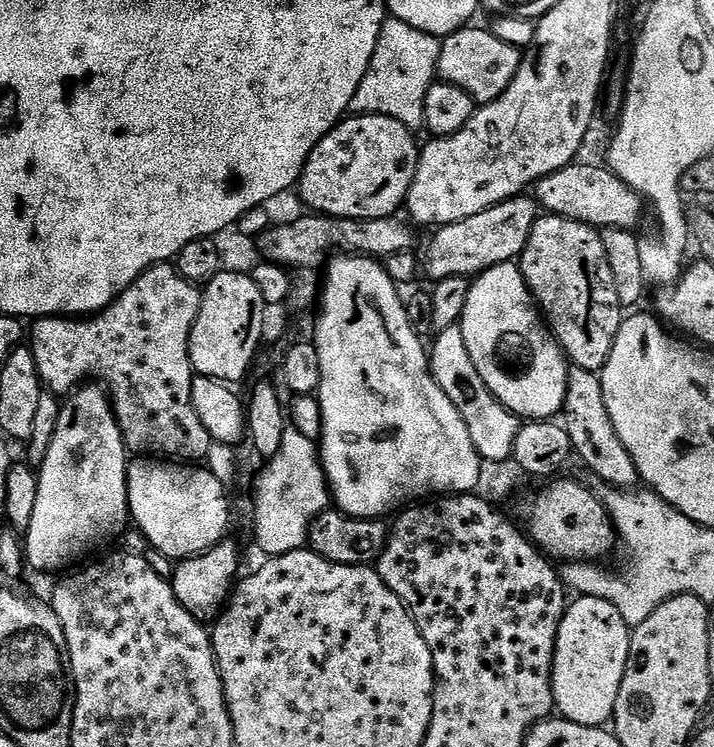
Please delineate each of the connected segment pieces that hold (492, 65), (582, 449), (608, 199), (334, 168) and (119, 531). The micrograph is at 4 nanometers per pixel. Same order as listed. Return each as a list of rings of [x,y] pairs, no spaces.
[[[472,27],[459,28],[457,32],[443,37],[436,71],[443,83],[466,90],[466,94],[470,94],[477,105],[483,106],[494,102],[510,86],[520,69],[522,52],[513,44],[502,42],[502,38],[498,38],[487,27]]]
[[[575,366],[568,369],[566,394],[562,411],[562,420],[570,434],[572,451],[580,460],[612,490],[632,490],[641,483],[640,471],[631,457],[630,451],[622,444],[603,397],[602,380],[590,370]]]
[[[573,162],[566,165],[562,170],[550,174],[546,178],[536,181],[534,185],[534,199],[545,213],[553,216],[565,216],[571,220],[581,220],[584,224],[590,225],[594,229],[602,228],[631,228],[637,227],[636,223],[646,212],[645,201],[626,182],[622,182],[607,166],[599,168],[596,164],[580,164]]]
[[[349,115],[331,128],[314,146],[298,181],[298,193],[311,211],[325,216],[337,216],[343,220],[365,220],[397,215],[405,207],[408,191],[414,182],[416,167],[420,161],[420,148],[413,133],[402,122],[389,116]]]
[[[100,386],[77,388],[63,401],[58,418],[58,430],[54,430],[54,442],[50,442],[50,450],[38,468],[40,481],[38,498],[34,502],[34,518],[30,518],[30,526],[22,540],[29,569],[32,567],[36,572],[63,573],[77,562],[91,557],[91,552],[95,548],[100,548],[111,540],[119,541],[123,537],[130,524],[129,463],[130,453],[124,446],[124,436],[120,433],[120,424],[112,412],[112,402],[107,391]]]

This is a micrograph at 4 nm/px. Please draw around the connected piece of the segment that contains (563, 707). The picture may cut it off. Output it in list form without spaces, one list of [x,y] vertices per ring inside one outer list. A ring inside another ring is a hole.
[[[582,596],[567,605],[556,639],[552,663],[552,689],[556,699],[555,711],[575,724],[591,728],[604,726],[612,719],[618,686],[626,670],[632,637],[628,623],[602,598]]]

